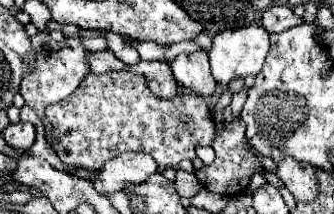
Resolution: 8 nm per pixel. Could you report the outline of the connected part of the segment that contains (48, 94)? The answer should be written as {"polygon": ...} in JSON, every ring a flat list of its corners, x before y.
{"polygon":[[40,32,40,34,32,36,32,46,36,48,36,54,38,54,38,68,34,70,34,74,28,74,24,78,24,82,20,86,20,94,26,100,26,104,32,110,36,110,40,122,44,124,46,134,50,134,52,126,50,126,48,118,44,116,44,108,68,98,78,88,78,82,82,82,82,78,88,74,88,66,86,66,86,58,84,58,86,50,80,46,78,38,54,42,54,40,48,40,48,32]]}

